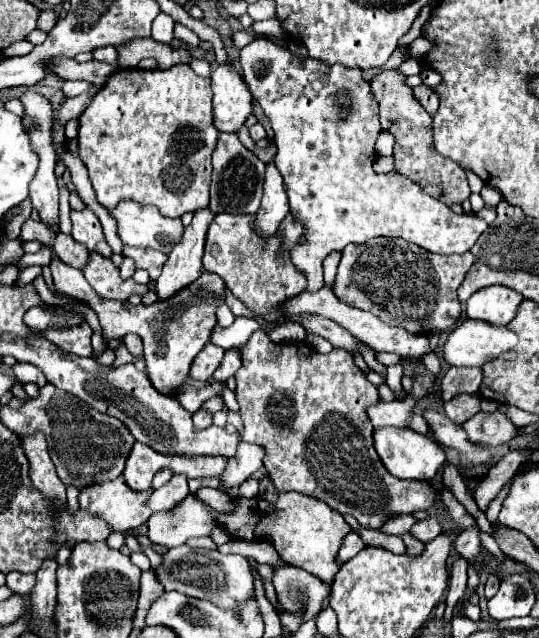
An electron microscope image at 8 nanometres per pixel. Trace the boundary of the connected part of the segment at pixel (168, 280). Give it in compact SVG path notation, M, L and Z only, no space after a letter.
M210 207L198 209L190 227L184 229L182 241L172 249L168 255L168 261L164 263L162 275L156 279L156 293L158 299L172 297L182 287L196 281L196 277L202 273L202 253L204 253L204 241L208 225L216 213L210 211Z

